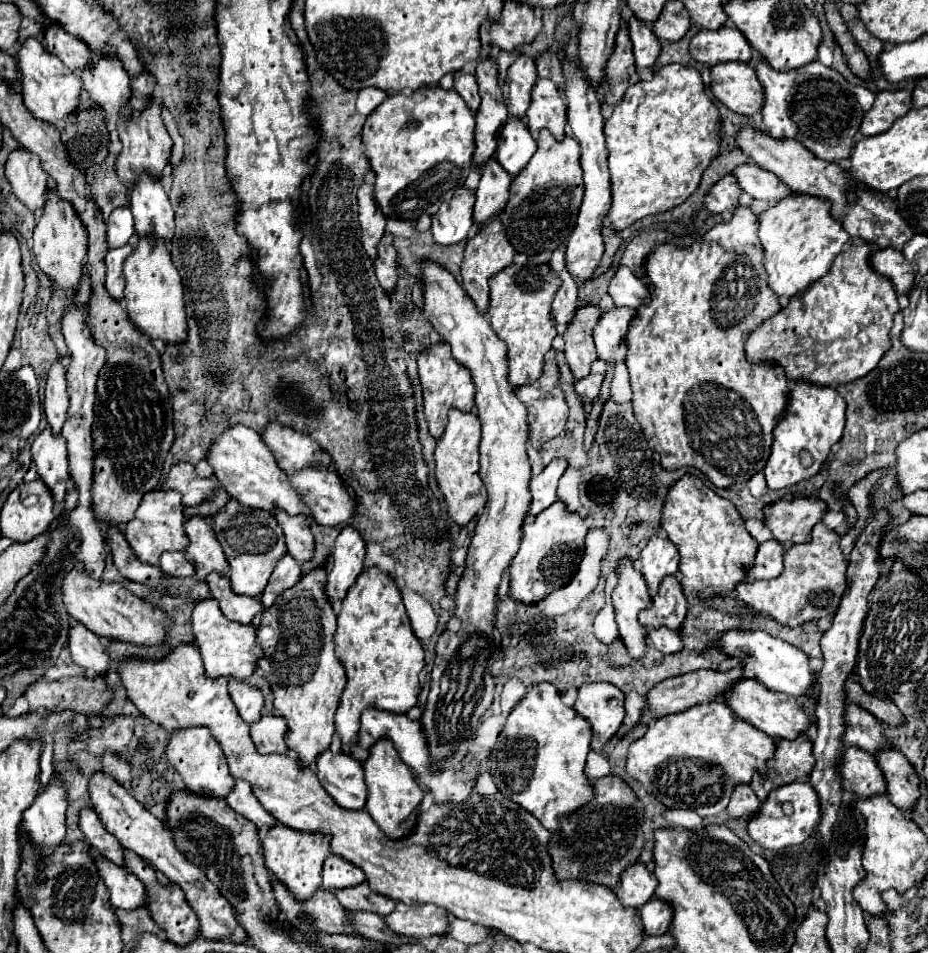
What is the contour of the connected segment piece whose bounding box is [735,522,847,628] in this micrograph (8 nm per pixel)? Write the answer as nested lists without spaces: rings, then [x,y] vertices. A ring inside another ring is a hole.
[[[817,522],[811,530],[811,540],[795,544],[785,550],[785,568],[773,580],[739,582],[735,596],[751,606],[759,614],[775,618],[783,626],[801,626],[803,622],[825,618],[835,612],[845,592],[847,560],[839,546],[839,534],[827,530],[823,522]]]

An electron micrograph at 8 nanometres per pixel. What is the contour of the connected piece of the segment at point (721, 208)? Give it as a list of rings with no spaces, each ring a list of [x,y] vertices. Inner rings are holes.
[[[731,174],[723,176],[705,194],[705,206],[711,212],[715,212],[715,214],[723,214],[727,210],[735,210],[739,194],[741,194],[741,188],[737,186],[737,180]]]

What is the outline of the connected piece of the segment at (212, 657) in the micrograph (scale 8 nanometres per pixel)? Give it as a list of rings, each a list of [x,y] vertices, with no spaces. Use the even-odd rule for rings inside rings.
[[[199,600],[193,608],[193,636],[195,644],[201,652],[205,676],[207,678],[219,678],[219,676],[231,676],[235,680],[245,680],[253,674],[255,662],[261,656],[261,648],[255,644],[255,628],[251,624],[239,624],[229,622],[219,606],[217,600]]]

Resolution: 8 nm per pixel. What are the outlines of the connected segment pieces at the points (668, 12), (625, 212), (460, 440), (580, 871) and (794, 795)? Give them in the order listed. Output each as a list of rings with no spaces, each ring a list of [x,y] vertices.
[[[667,2],[659,18],[651,24],[651,30],[661,42],[677,42],[685,36],[689,26],[691,20],[685,6],[681,2]]]
[[[669,64],[655,72],[651,80],[637,82],[635,86],[631,86],[605,122],[605,144],[609,152],[613,196],[611,208],[605,214],[605,224],[609,222],[613,230],[625,230],[633,222],[649,214],[659,214],[683,204],[695,192],[701,174],[709,166],[711,158],[719,154],[719,142],[722,142],[719,130],[719,112],[705,94],[701,76],[695,68]]]
[[[449,410],[449,422],[443,436],[435,448],[435,480],[445,496],[447,514],[457,526],[467,526],[487,502],[485,486],[479,478],[479,440],[481,440],[481,422],[477,414],[465,414],[461,410]]]
[[[603,776],[591,780],[595,798],[567,814],[559,822],[557,834],[551,832],[547,852],[553,860],[557,880],[587,880],[611,890],[617,888],[621,872],[635,864],[643,848],[643,804],[633,790],[617,776]]]
[[[793,782],[769,792],[759,812],[749,818],[747,834],[751,836],[751,840],[755,840],[767,850],[781,850],[805,842],[813,834],[817,826],[817,818],[821,818],[817,806],[817,792],[807,782]]]

